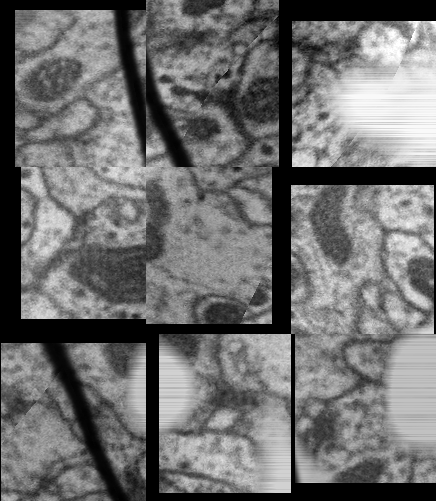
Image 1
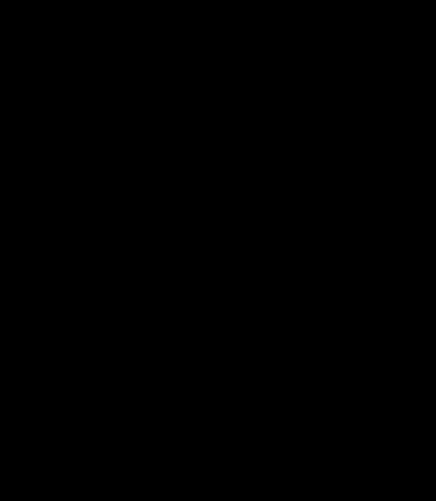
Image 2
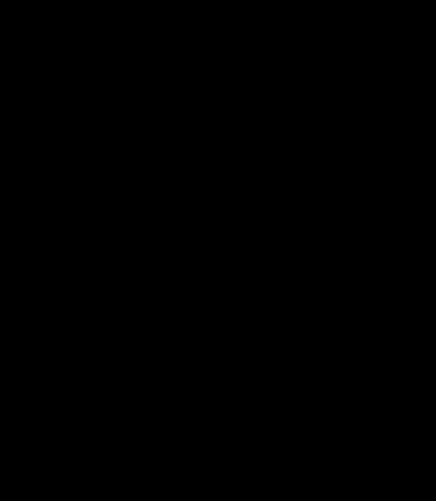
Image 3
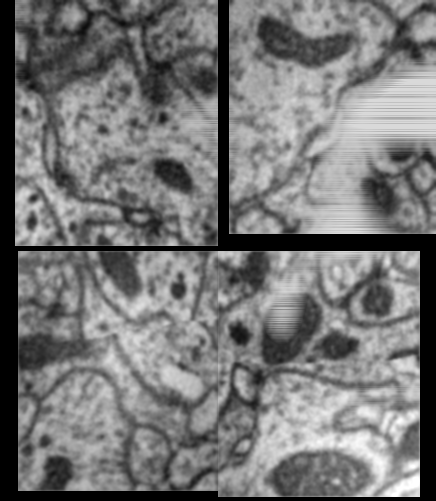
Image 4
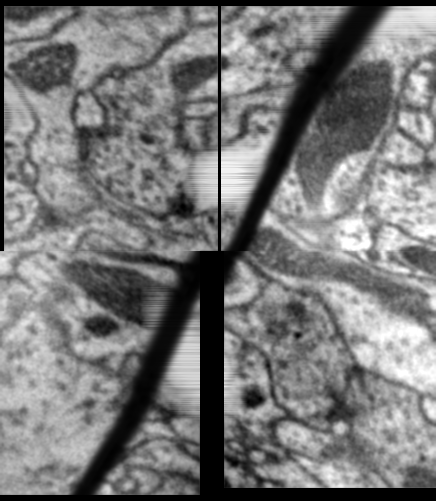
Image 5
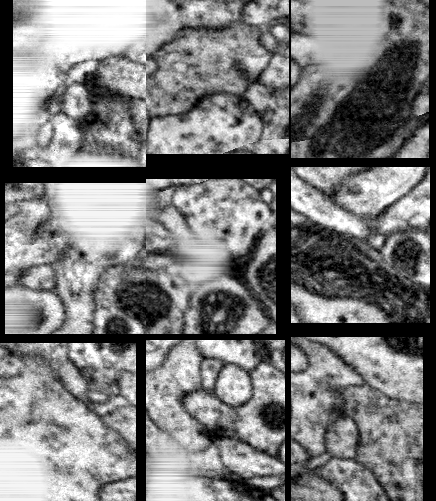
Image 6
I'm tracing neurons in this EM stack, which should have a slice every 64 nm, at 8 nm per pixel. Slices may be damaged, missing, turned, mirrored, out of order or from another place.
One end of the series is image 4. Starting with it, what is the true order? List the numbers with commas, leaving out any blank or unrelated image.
4, 1, 5, 6

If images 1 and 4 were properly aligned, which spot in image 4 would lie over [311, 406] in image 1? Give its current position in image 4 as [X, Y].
[171, 219]

